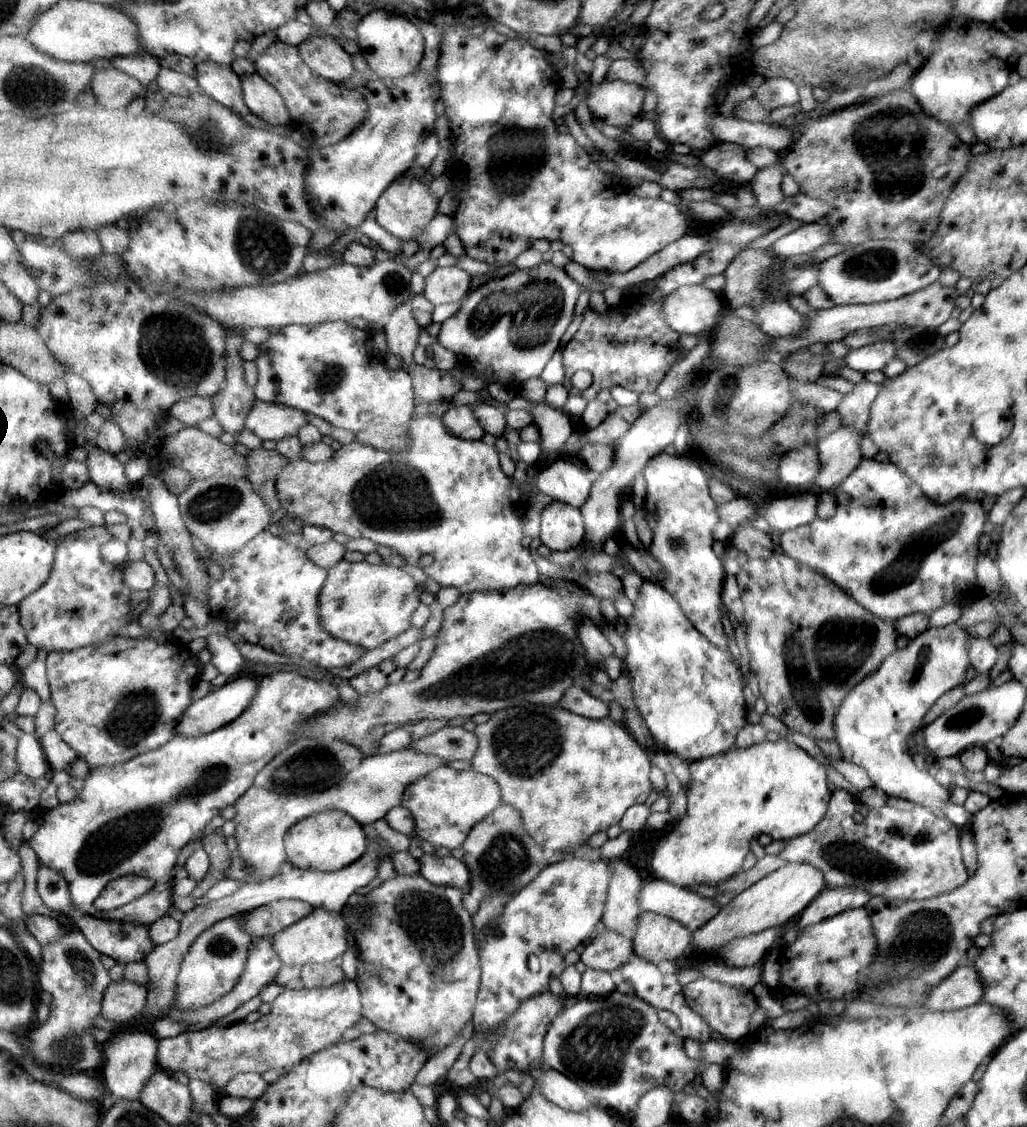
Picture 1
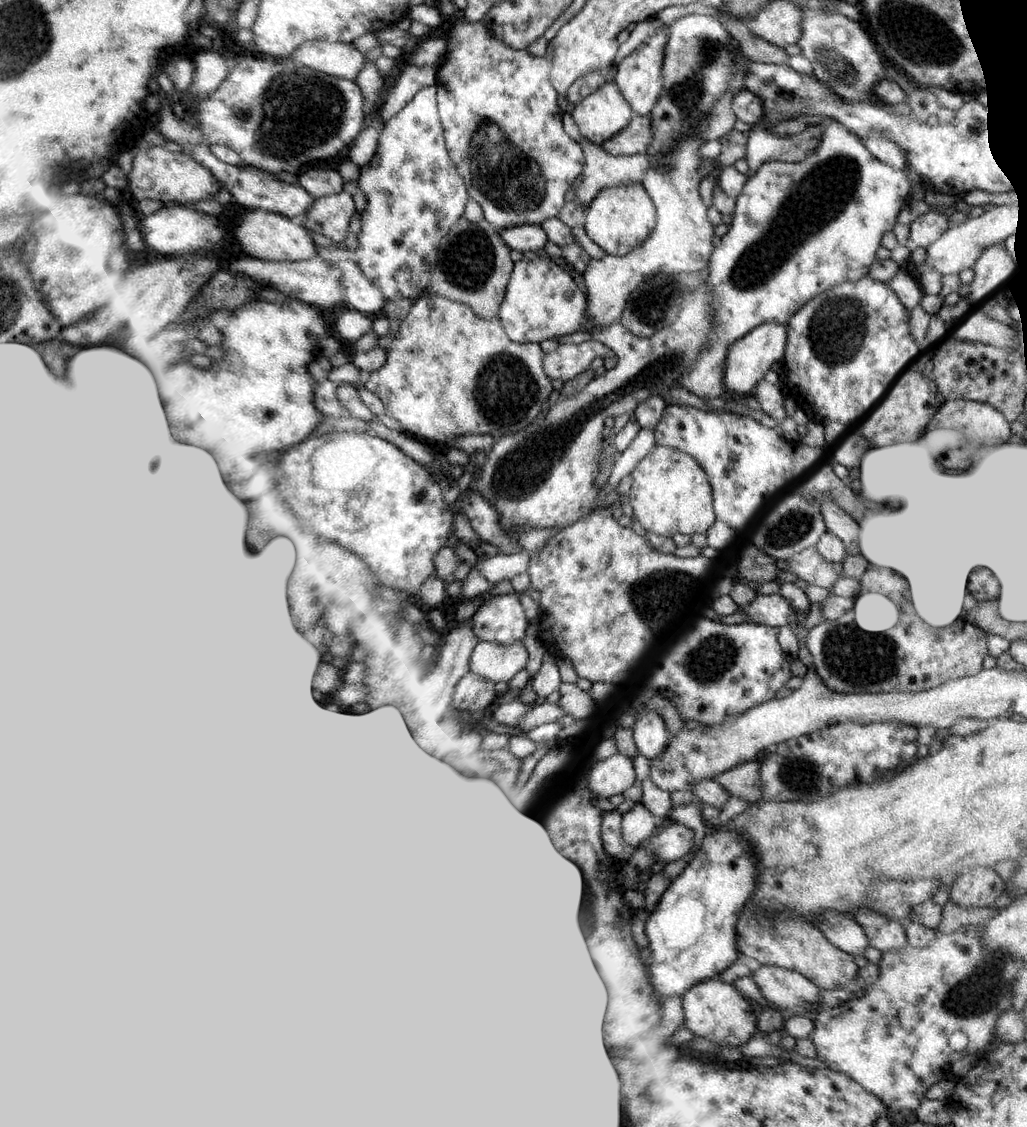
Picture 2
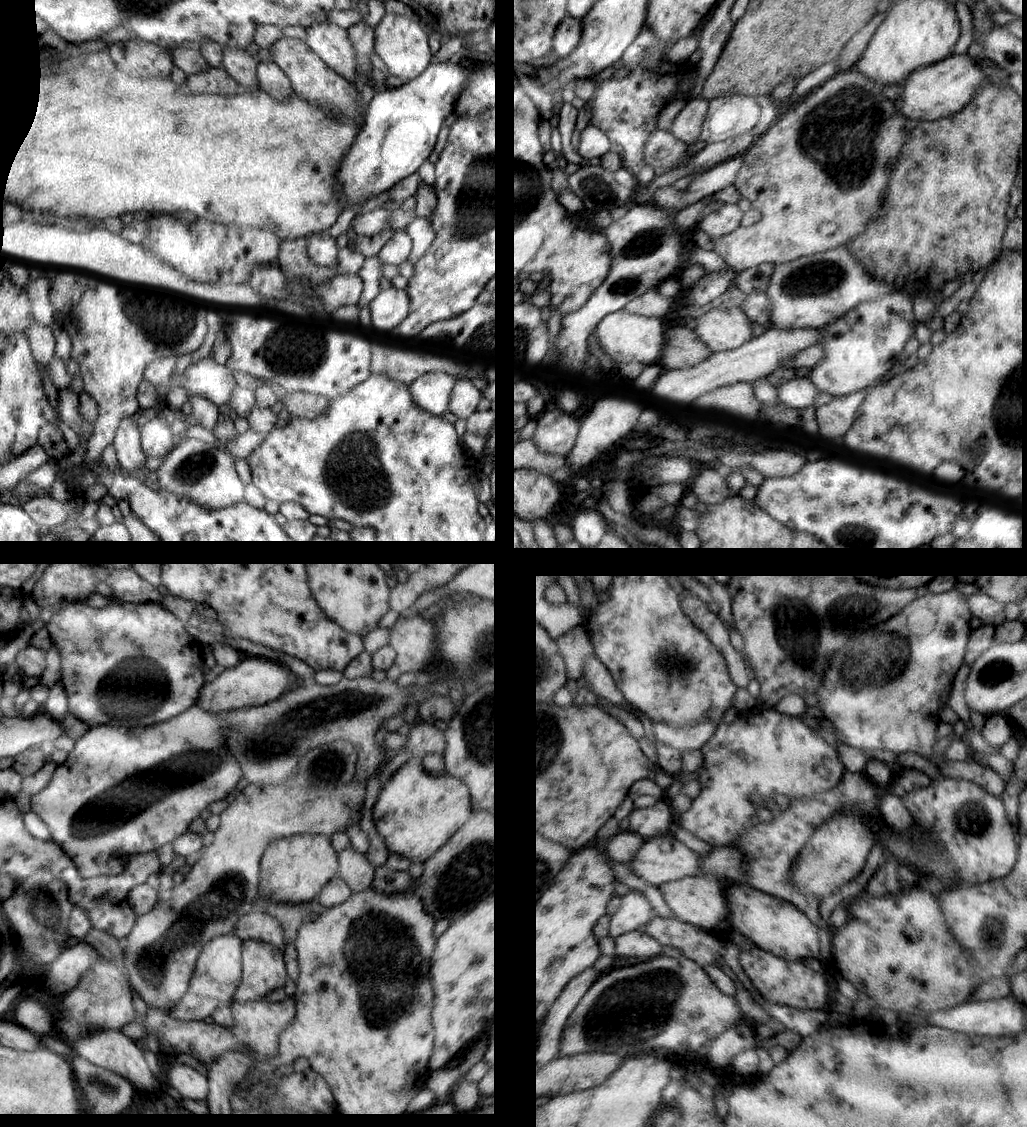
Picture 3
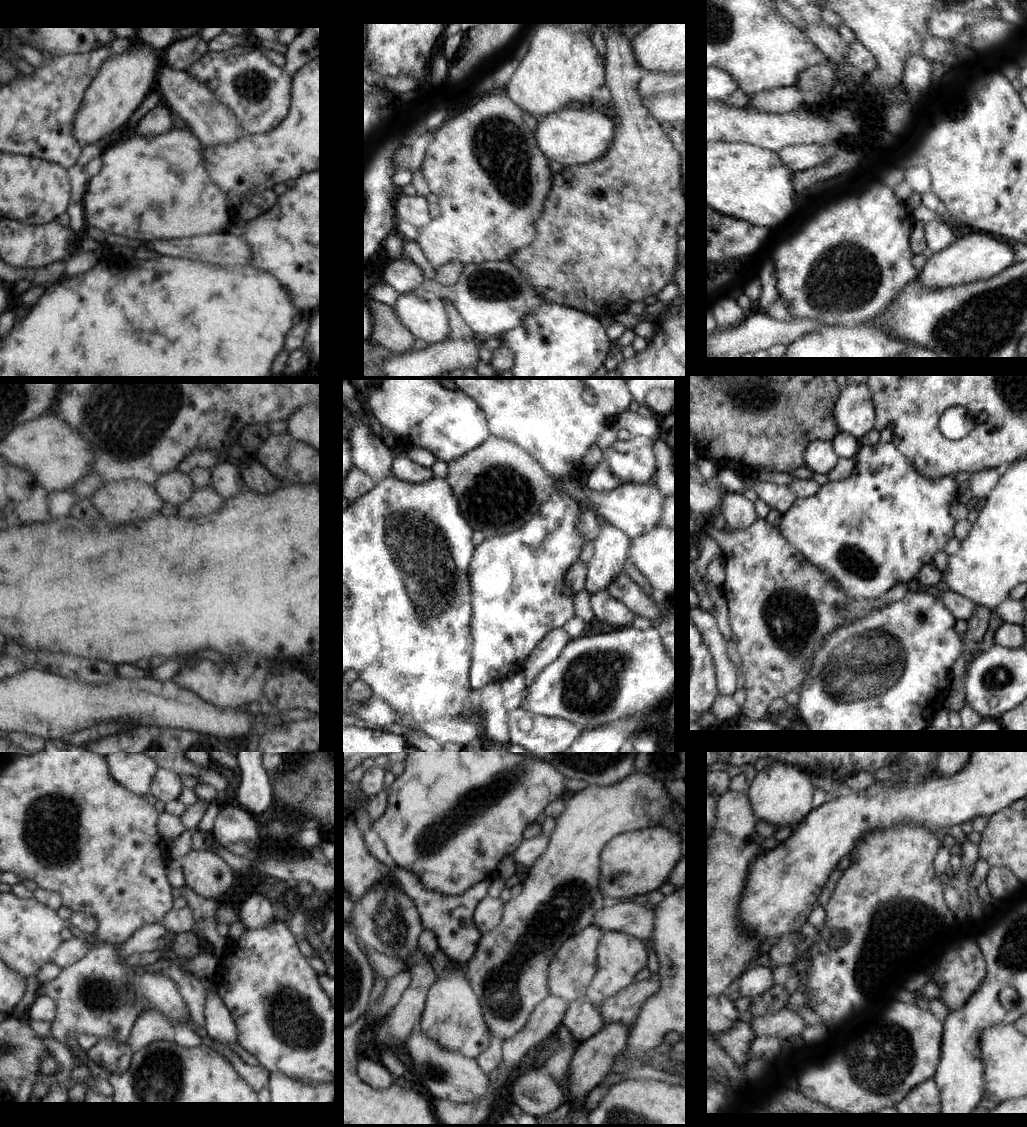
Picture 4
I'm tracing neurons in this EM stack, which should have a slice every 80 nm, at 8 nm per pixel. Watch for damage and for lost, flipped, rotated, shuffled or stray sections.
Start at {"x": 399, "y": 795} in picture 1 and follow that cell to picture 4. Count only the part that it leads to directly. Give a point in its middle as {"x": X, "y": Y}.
{"x": 510, "y": 971}

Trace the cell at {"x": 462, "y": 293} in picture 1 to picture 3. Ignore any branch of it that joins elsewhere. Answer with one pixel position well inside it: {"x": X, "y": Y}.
{"x": 391, "y": 308}

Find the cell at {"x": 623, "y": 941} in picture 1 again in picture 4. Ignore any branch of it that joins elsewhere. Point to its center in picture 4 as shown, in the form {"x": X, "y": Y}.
{"x": 610, "y": 552}

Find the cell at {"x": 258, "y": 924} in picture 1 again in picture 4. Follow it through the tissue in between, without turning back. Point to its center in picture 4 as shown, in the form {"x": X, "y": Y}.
{"x": 630, "y": 917}

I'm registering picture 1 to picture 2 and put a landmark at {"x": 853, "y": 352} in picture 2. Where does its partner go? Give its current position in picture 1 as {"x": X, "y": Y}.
{"x": 120, "y": 693}

